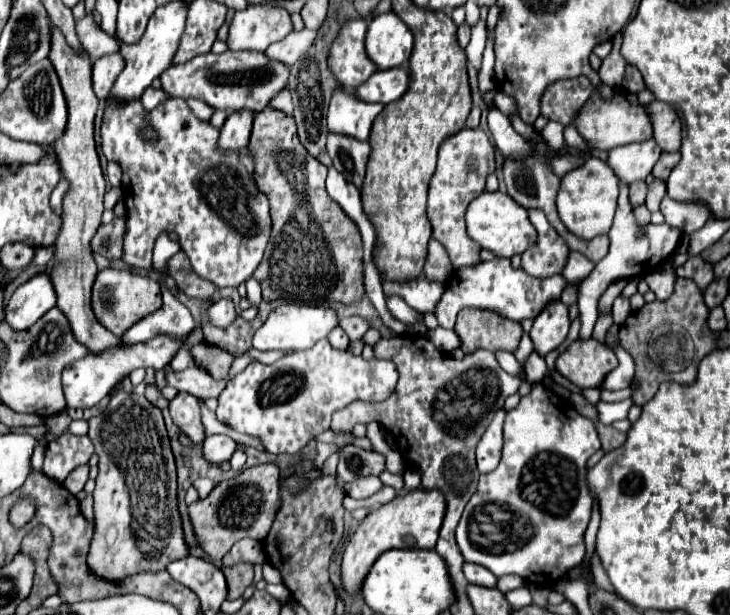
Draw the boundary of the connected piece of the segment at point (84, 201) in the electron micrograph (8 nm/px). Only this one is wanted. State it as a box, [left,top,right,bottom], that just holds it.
[49,25,119,351]

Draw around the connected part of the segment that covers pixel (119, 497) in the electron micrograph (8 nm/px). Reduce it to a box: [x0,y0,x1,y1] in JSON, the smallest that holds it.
[87,393,187,583]

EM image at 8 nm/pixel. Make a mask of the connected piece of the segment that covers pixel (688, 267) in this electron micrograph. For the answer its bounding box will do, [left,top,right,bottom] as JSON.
[677,257,713,291]

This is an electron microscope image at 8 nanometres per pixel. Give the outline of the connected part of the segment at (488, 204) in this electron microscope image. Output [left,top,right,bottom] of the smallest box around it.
[467,191,537,257]

